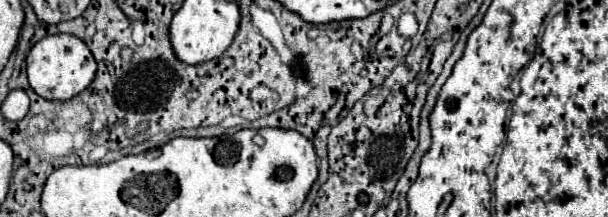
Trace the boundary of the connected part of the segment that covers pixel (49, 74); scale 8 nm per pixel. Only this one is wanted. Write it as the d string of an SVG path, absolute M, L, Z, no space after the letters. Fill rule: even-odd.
M68 33L44 37L30 49L26 61L28 61L28 81L32 89L44 99L60 99L60 101L72 99L74 95L82 93L96 75L96 59L92 51L80 37Z

